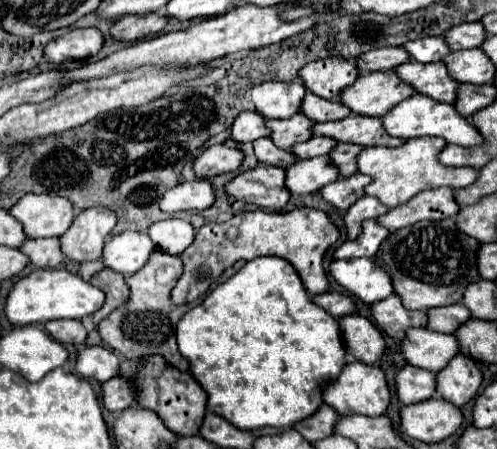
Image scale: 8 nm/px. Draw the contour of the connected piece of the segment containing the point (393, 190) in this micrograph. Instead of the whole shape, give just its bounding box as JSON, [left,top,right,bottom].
[358,138,476,208]

